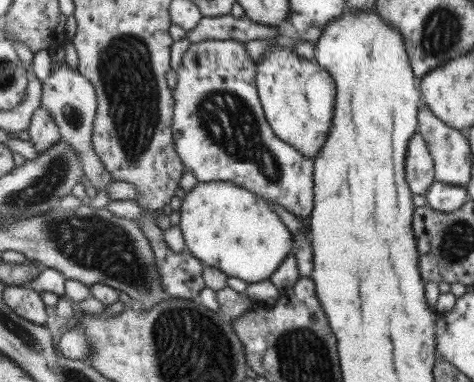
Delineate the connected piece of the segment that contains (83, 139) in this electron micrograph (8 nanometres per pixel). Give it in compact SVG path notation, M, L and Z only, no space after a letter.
M56 64L51 76L43 81L42 105L53 115L62 134L62 140L76 148L84 162L84 174L97 190L92 199L82 199L82 204L104 208L111 204L111 194L107 186L114 181L113 175L105 168L103 161L94 149L94 120L98 111L98 96L95 85L74 66Z

